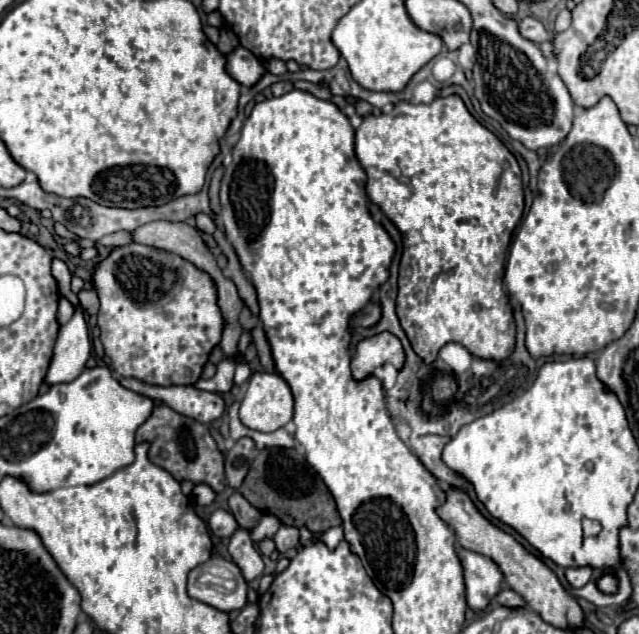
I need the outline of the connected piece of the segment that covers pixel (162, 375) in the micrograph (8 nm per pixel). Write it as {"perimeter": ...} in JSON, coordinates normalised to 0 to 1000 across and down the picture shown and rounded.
{"perimeter":[[[208,383],[183,390],[152,418],[146,453],[158,472],[155,535],[183,591],[258,610],[311,601],[352,509],[330,434],[299,418],[274,399]]]}

